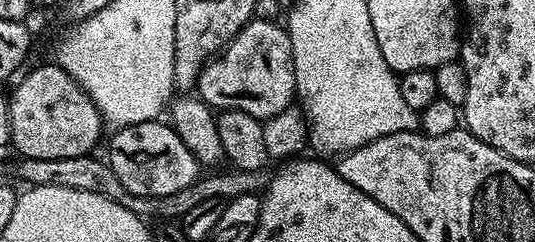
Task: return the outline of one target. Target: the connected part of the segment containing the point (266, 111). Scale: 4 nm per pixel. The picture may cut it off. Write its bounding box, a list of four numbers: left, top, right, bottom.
[195,18,297,121]

